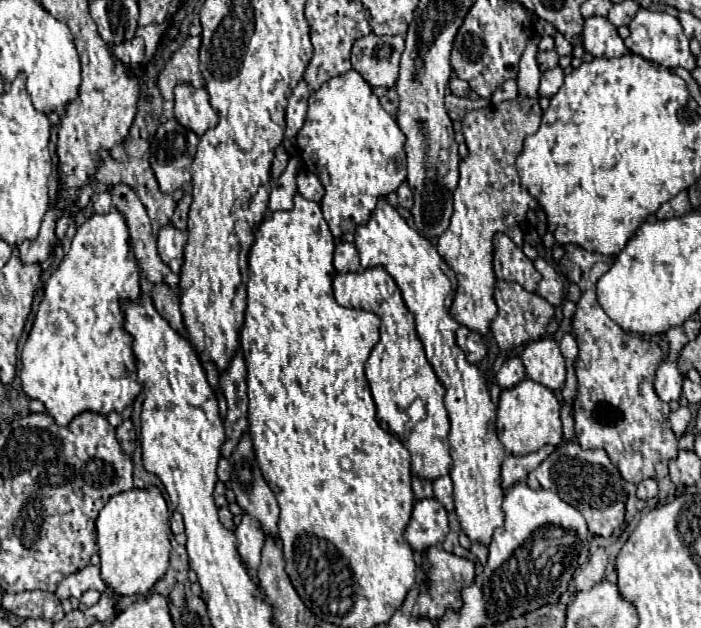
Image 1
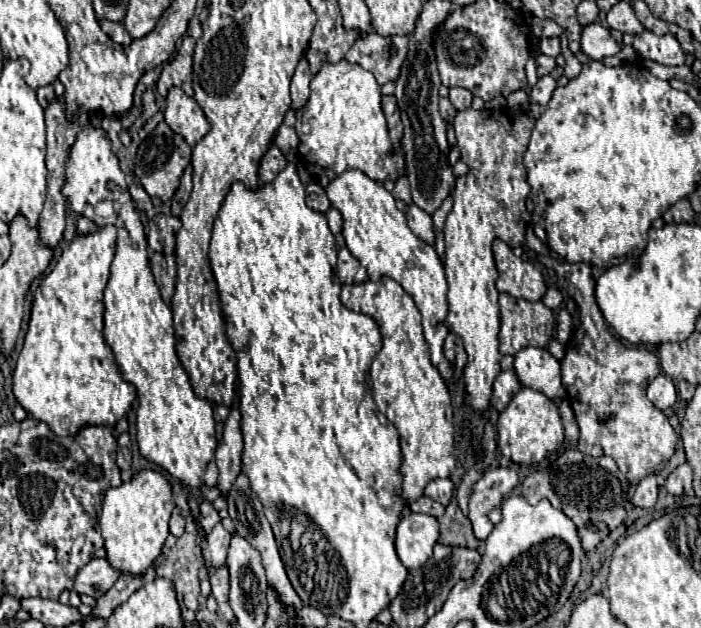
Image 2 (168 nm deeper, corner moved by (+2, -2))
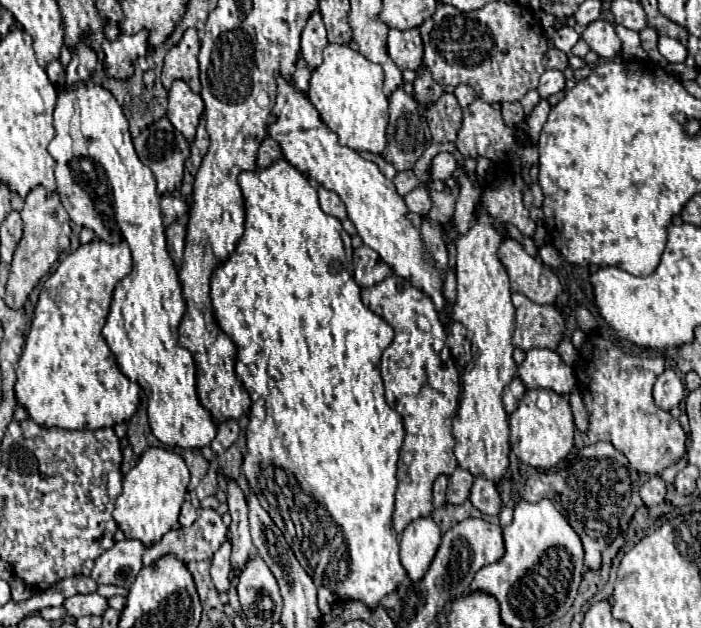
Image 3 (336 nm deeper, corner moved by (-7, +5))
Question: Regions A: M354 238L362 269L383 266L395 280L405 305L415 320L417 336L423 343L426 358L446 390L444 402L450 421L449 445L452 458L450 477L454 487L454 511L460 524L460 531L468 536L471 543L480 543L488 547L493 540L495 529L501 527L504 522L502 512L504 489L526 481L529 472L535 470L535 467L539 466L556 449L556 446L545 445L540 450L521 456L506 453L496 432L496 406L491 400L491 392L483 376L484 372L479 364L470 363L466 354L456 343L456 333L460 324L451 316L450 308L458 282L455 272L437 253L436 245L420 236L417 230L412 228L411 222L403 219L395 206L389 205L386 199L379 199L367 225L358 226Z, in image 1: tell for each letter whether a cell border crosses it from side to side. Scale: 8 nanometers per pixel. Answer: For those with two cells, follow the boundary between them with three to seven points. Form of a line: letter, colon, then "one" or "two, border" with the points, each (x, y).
A: two, border (507, 454), (502, 459), (500, 470), (500, 485), (503, 489)

